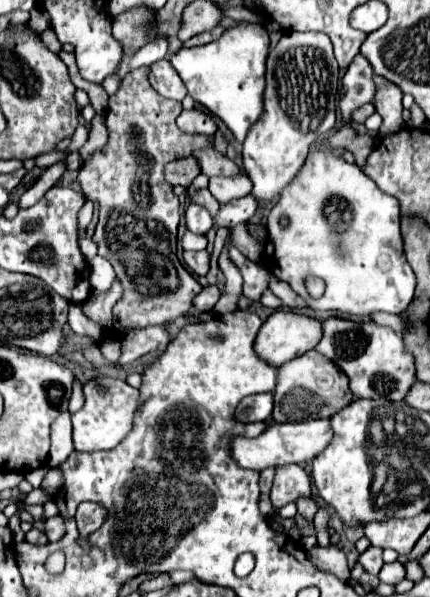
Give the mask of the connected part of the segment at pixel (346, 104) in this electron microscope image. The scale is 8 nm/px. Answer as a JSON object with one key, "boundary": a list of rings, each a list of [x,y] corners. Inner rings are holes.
{"boundary":[[[358,54],[342,78],[342,98],[340,98],[342,122],[344,124],[352,122],[352,112],[372,102],[374,94],[376,94],[374,70],[370,62],[362,54]]]}

